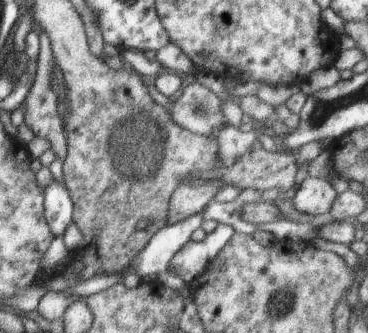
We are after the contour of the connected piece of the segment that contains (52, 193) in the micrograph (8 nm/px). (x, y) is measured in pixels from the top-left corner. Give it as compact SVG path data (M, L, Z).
M52 177L45 187L47 188L46 216L55 233L55 238L63 238L66 228L74 222L73 199L69 196L67 187Z

